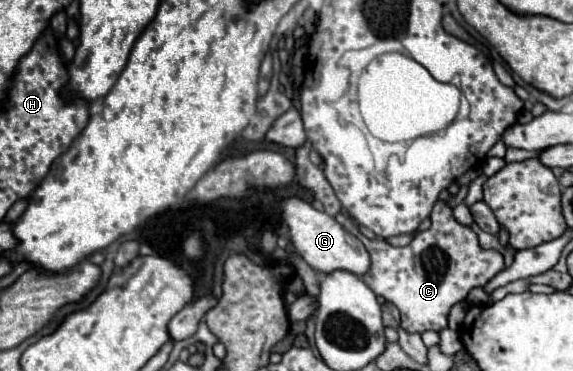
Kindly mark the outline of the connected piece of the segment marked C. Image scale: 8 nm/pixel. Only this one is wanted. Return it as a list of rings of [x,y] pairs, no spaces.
[[[447,201],[435,203],[431,213],[431,227],[417,233],[407,247],[391,247],[385,239],[367,239],[343,211],[337,213],[335,219],[367,247],[371,255],[371,269],[361,279],[375,295],[385,297],[385,301],[399,309],[401,327],[407,333],[445,329],[449,309],[463,301],[473,287],[483,287],[505,269],[503,255],[495,249],[483,249],[475,231],[457,223]]]

